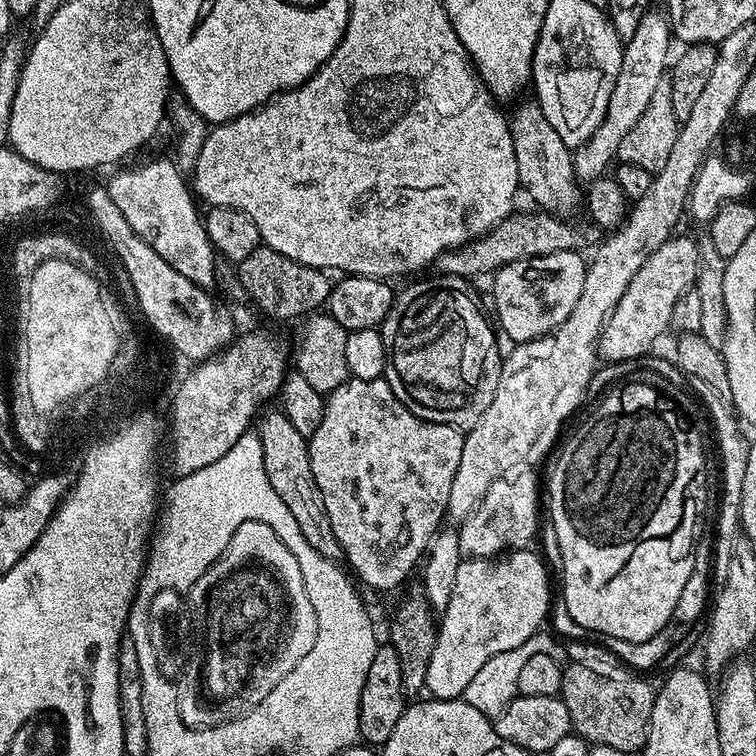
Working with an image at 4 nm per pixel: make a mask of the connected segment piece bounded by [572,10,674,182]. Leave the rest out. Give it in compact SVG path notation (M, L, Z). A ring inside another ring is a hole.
M649 10L646 14L642 14L642 20L638 22L638 31L635 32L634 38L630 38L624 44L618 82L614 82L614 90L610 94L604 120L591 140L575 149L572 161L577 180L581 182L599 180L609 171L613 161L619 157L622 138L626 138L626 133L632 129L634 122L638 122L638 118L645 112L655 87L666 74L670 64L668 51L671 50L672 44L674 45L674 37L671 28L668 27L667 15L663 11L656 12L656 10Z

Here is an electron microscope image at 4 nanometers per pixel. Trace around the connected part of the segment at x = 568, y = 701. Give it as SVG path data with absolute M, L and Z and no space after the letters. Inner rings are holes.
M572 664L564 668L559 697L570 710L575 735L584 737L589 745L614 746L630 754L643 749L656 701L656 692L646 681L615 680L584 664Z

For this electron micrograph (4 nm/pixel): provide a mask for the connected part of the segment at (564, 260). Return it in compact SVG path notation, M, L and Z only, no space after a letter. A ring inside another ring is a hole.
M580 252L546 254L512 261L497 269L490 281L498 327L506 330L517 344L524 344L566 322L570 310L578 306L578 294L582 294L582 282L586 278L586 260L582 257Z

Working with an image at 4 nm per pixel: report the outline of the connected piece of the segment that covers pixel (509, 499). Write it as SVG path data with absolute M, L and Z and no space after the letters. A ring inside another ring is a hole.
M520 470L515 474L495 480L486 490L482 502L458 528L460 554L464 558L495 558L513 550L524 550L538 536L542 524L542 484L536 481L532 470Z

